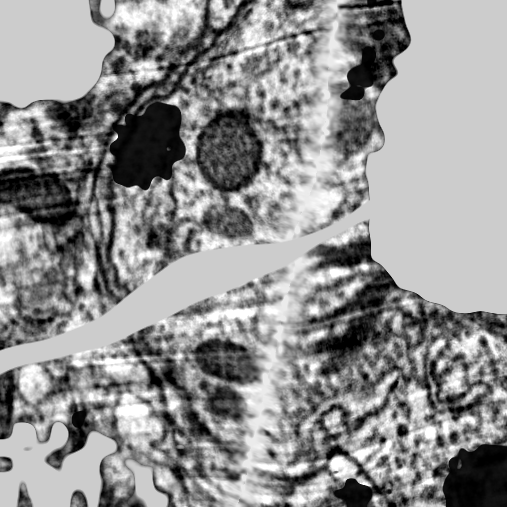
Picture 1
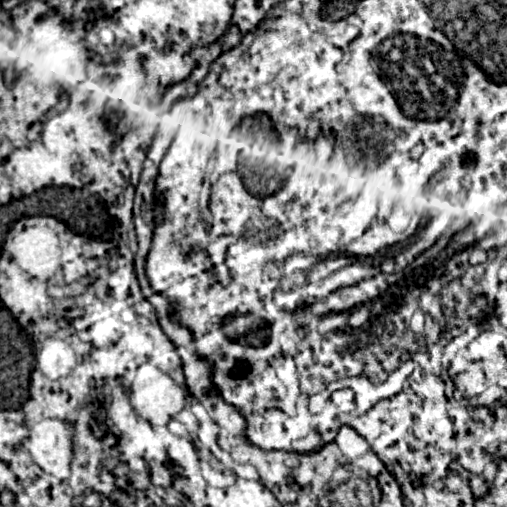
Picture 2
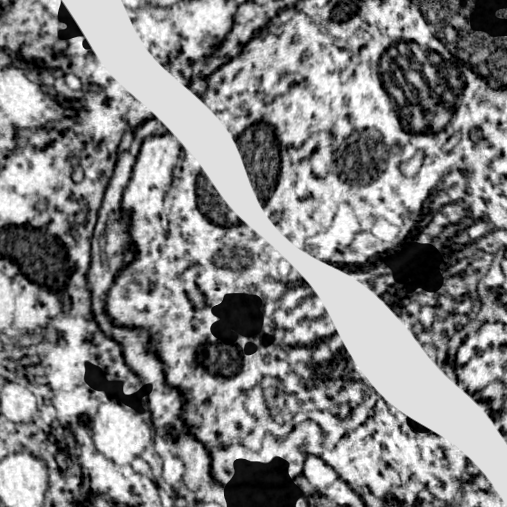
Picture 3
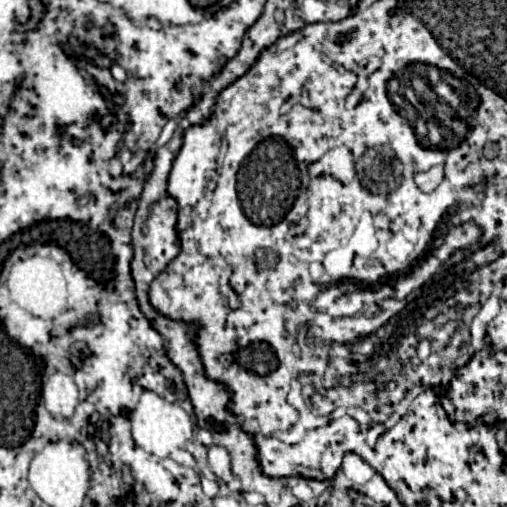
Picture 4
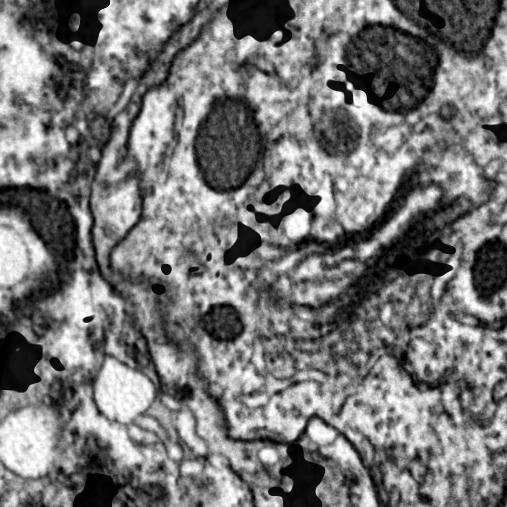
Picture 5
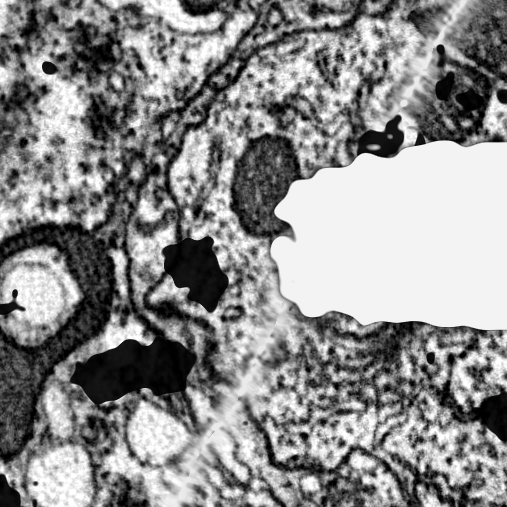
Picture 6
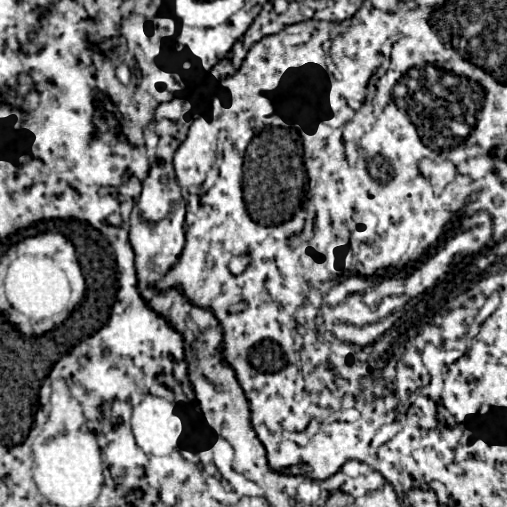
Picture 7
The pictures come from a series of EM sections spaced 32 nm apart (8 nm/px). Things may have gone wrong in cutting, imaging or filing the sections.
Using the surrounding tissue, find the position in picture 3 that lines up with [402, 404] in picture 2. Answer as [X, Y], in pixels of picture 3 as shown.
[368, 433]

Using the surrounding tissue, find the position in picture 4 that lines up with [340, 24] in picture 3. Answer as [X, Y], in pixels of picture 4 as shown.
[341, 52]

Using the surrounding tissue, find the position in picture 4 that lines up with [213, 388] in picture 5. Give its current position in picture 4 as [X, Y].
[250, 423]

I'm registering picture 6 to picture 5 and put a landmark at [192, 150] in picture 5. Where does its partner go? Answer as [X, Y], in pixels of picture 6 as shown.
[229, 193]

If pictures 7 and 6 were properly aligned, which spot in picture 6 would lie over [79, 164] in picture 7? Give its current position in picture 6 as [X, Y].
[74, 172]

